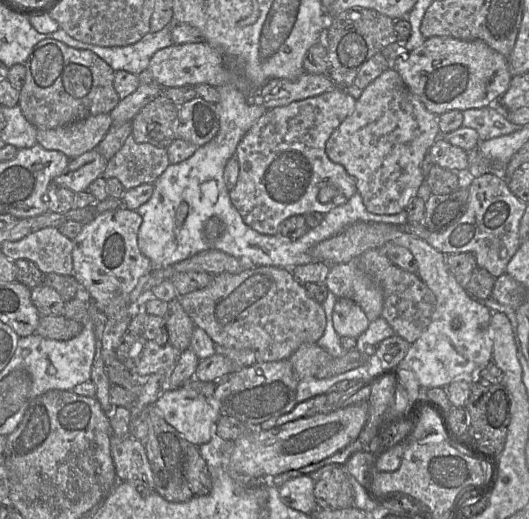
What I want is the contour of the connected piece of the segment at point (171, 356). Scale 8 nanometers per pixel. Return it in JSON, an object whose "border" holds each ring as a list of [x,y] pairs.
{"border":[[[147,341],[142,358],[134,373],[139,378],[145,379],[176,364],[179,355],[179,350],[170,343],[161,345],[156,341]]]}

